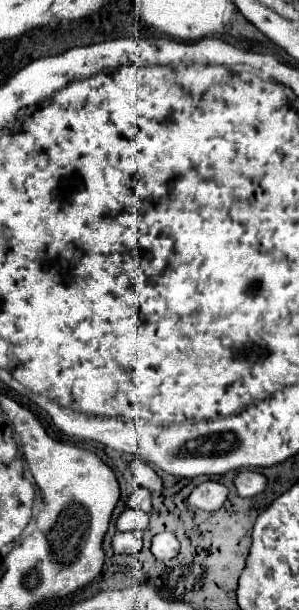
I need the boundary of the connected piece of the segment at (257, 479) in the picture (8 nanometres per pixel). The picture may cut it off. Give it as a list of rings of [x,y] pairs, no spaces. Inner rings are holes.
[[[244,469],[244,471],[238,471],[238,475],[234,479],[234,487],[236,487],[236,493],[240,497],[254,497],[254,495],[264,491],[266,477],[260,473]]]

